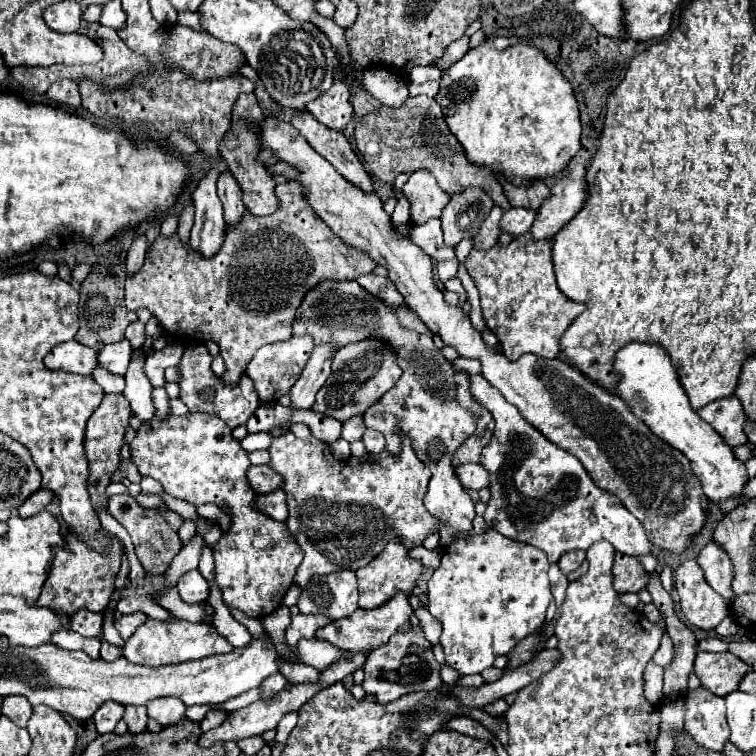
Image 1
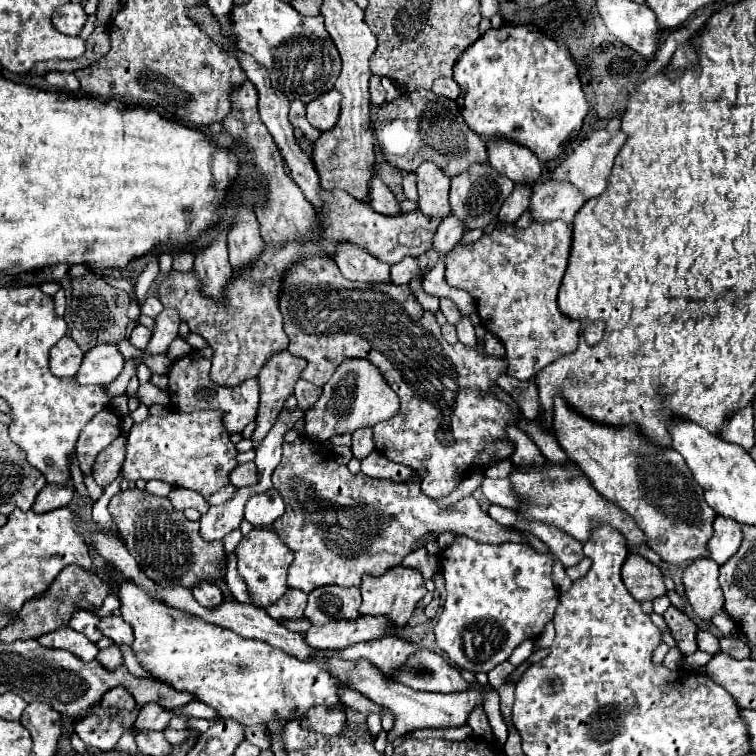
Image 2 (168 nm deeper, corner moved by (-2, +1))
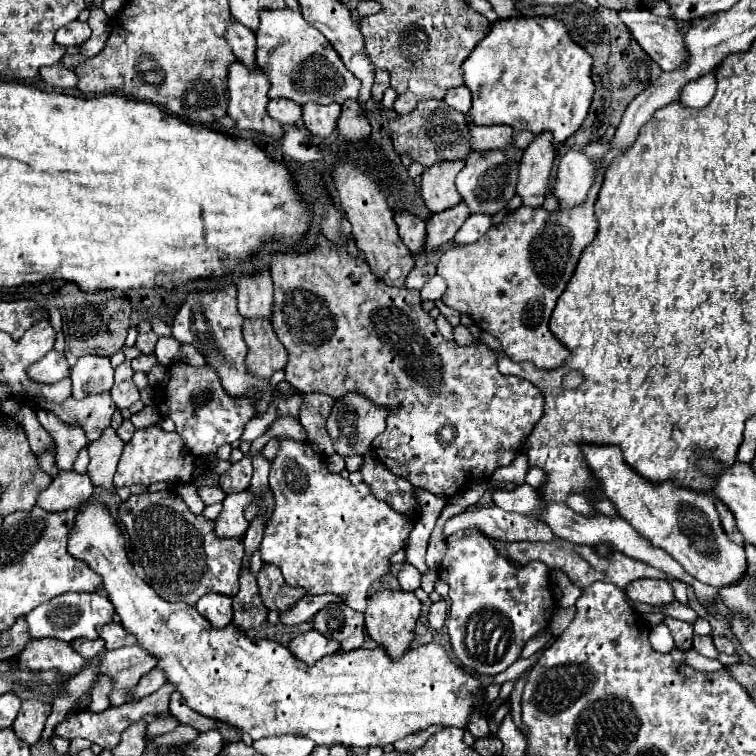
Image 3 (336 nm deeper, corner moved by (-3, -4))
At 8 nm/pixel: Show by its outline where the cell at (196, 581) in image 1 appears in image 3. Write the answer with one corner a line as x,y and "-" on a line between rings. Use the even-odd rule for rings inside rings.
210,592
204,598
200,598
200,602
196,604
196,610
204,618
208,618
208,622
212,622
212,626
216,628
228,626
228,622
232,622
232,598
230,596

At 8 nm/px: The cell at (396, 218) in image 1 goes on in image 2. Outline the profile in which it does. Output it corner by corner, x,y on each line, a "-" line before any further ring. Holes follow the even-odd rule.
409,173
403,179
403,191
409,201
417,201
417,187
415,187
415,173

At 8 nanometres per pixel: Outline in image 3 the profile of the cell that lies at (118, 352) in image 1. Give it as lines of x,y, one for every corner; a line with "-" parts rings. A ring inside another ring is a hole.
82,356
70,370
70,378
72,378
72,396
80,400
90,394
110,392
114,384
114,368
110,366
110,358

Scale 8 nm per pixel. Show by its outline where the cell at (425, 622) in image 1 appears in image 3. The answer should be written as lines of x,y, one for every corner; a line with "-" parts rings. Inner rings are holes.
440,598
438,602
432,602
428,612
428,622
432,628
440,630
444,626
444,620
446,620
446,602

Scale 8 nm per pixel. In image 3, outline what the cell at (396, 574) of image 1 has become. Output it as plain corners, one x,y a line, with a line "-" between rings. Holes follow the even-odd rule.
404,590
376,592
372,598
368,598
368,610
364,614
366,632
374,642
378,642
386,650
386,654
392,660
396,660
408,652
410,642
414,640
414,626
418,616
420,616
420,600
414,596
414,592

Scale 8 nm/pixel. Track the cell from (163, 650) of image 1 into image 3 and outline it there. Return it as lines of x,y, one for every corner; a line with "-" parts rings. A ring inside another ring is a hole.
86,502
78,508
72,532
68,536
68,552
70,556
86,562
96,574
104,578
104,588
116,612
120,614
124,628
138,638
144,650
158,656
158,668
164,670
168,682
176,684
186,704
202,716
248,732
254,740
294,734
312,738
318,746
344,744
346,748
384,748
432,724
468,728
474,712
480,712
484,718
492,716
480,680
458,666
440,644
426,644
416,650
408,650
400,660
390,660
380,646
374,650
358,648
350,652
336,652
324,656
310,668
304,662
292,658
290,650
278,642
248,638
232,624
222,630
212,628
194,606
184,602
166,602
142,578
138,578
126,554
124,534
112,518
108,506
102,502

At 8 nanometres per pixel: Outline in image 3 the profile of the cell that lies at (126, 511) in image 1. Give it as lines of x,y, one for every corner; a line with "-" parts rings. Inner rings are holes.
164,490
130,496
120,506
120,520
130,534
130,560
136,574
164,600
194,606
208,592
236,594
244,556
242,538
218,538
214,520
192,514
178,494

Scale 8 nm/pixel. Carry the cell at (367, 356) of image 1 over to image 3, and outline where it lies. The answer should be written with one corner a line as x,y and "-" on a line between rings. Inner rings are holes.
356,392
346,394
344,400
336,400
332,414
328,418
328,434
334,442
334,450
344,458
354,454
366,454
370,450
372,440
386,430
386,416
388,416
386,408
376,406
374,402

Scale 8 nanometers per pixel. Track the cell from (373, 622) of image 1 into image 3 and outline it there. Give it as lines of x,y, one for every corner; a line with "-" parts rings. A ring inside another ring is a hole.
308,630
300,636
296,636
294,640
290,640
288,644
288,650
304,664
308,666
314,666
316,660
320,660
322,656
326,654
334,654
338,650
338,642
334,640
328,640
326,636
322,636
320,632
316,630

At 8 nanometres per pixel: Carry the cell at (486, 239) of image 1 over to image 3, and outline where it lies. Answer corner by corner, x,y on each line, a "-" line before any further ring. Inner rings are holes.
538,134
532,144
524,150
520,160
520,180
516,192
522,196
522,204
530,208
540,208
546,198
546,188
550,182
550,172
554,166
556,148
552,144
552,134

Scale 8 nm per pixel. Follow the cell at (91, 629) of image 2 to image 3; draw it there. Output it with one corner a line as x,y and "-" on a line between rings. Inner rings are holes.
98,638
98,640
76,640
76,642
70,642
70,646
76,648
76,652
82,658
90,660
90,658
98,656
104,650
104,640
102,638

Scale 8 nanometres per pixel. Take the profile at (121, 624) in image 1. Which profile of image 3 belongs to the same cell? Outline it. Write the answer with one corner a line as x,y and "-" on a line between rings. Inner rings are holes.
110,622
108,626
100,626
100,638
106,642
106,650
132,646
136,642
136,636
132,636
128,630
124,630
122,624
116,622

